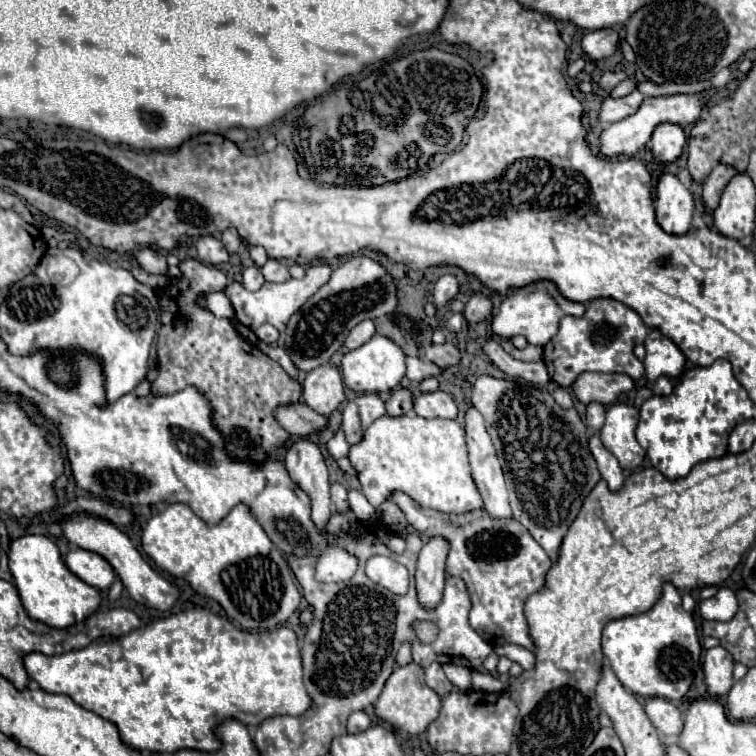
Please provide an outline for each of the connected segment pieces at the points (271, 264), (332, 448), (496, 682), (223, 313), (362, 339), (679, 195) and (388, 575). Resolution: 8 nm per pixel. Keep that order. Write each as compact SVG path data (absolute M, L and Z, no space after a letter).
M269 258L265 262L265 266L261 266L261 272L263 272L263 276L265 276L267 282L285 282L285 280L291 278L287 266L283 262L275 260L275 258Z
M339 428L337 432L335 432L335 436L327 442L327 450L329 450L329 454L333 456L333 458L341 458L341 456L347 456L347 452L349 452L349 442L345 440L345 432Z
M473 672L473 688L481 692L501 692L505 686L499 678L487 674L487 672Z
M213 292L213 294L199 296L197 304L203 306L203 308L207 308L207 310L210 310L218 317L233 318L235 316L233 306L231 306L229 298L223 292Z
M363 320L363 322L359 322L359 324L349 332L349 336L347 336L347 340L345 340L345 346L347 346L349 350L355 350L355 348L359 348L361 344L365 344L373 334L375 334L375 324L373 324L371 320Z
M663 174L657 182L657 222L669 234L685 234L691 228L693 196L673 174Z
M373 556L367 560L365 572L373 582L385 586L387 590L393 590L393 594L407 594L409 572L399 562L387 556Z

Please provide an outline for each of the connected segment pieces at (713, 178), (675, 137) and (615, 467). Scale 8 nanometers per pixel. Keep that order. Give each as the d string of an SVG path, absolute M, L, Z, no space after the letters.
M719 164L705 180L703 186L703 200L705 200L705 208L711 212L717 204L719 204L719 196L723 192L723 188L727 186L727 182L737 174L739 170L735 166L729 164Z
M663 122L653 130L653 136L651 136L651 146L653 148L651 150L653 150L653 156L659 162L677 160L681 156L683 144L685 144L685 132L677 124Z
M593 436L589 440L589 448L597 460L597 466L599 466L603 480L609 484L609 490L613 490L613 492L621 490L621 486L625 486L625 474L617 462L617 458L601 444L599 436Z

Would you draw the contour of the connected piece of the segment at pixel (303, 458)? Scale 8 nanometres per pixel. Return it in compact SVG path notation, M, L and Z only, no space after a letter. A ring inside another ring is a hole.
M299 438L287 446L285 466L291 478L309 494L313 506L313 522L323 528L327 518L331 516L331 500L329 500L329 476L325 458L315 442L309 438Z

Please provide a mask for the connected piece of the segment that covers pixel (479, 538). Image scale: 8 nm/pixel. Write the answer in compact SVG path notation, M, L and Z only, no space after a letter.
M395 492L391 500L405 512L407 522L417 532L427 538L441 536L449 542L445 572L461 578L469 590L469 598L473 602L469 624L473 630L493 646L513 642L533 650L527 620L523 616L523 604L533 592L543 588L545 572L551 568L549 556L535 542L535 538L517 520L495 520L485 510L441 514L437 510L421 508L403 492Z

